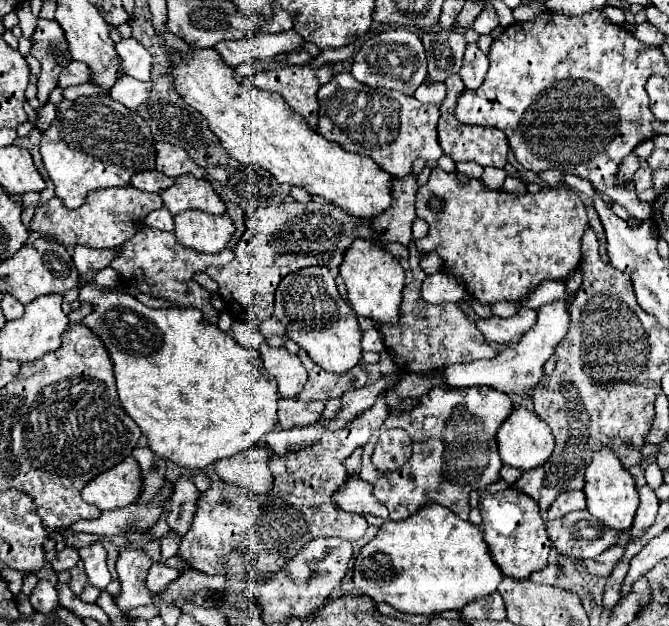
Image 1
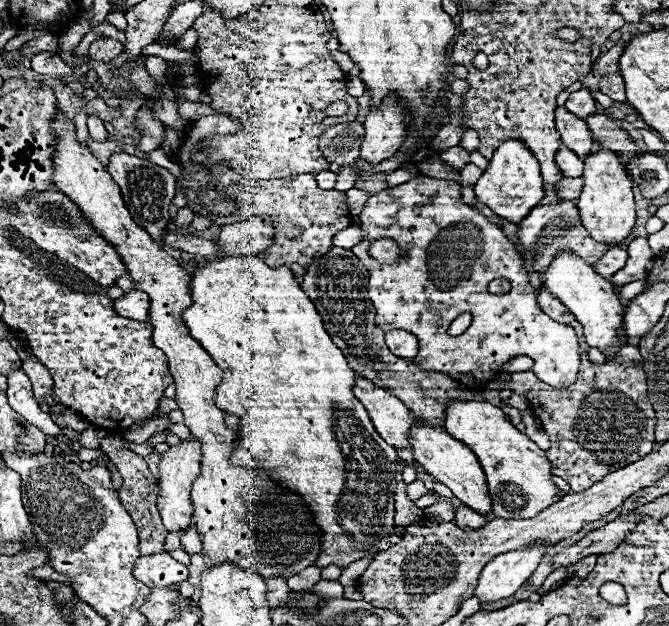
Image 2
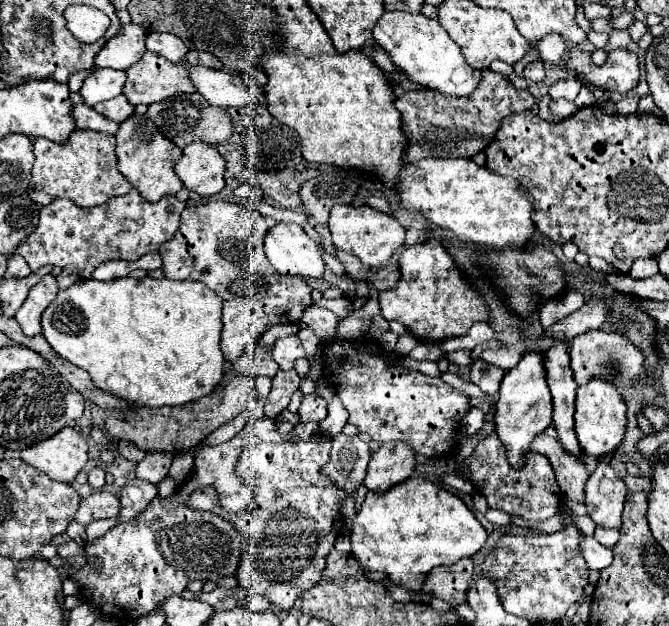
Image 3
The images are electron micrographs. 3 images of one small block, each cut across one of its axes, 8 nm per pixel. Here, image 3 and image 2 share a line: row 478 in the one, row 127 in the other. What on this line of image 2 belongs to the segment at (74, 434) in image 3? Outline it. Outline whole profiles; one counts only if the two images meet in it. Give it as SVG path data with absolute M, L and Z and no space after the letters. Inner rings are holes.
M64 112L56 114L52 130L58 134L52 178L56 188L62 194L68 194L68 198L80 206L84 218L116 246L116 252L124 258L124 266L128 266L134 288L144 290L150 296L148 320L154 326L154 344L168 356L168 368L176 384L176 402L184 412L184 424L190 428L192 436L202 442L202 472L192 484L192 504L204 556L210 558L212 566L216 566L216 562L236 562L242 570L256 570L264 580L290 578L312 566L320 554L322 532L314 524L308 506L302 504L292 490L270 482L262 470L230 464L230 454L238 446L238 434L224 424L224 412L214 406L214 392L222 382L222 370L188 334L188 328L180 318L180 310L192 306L192 292L188 290L190 274L132 220L122 202L120 188L92 156L90 148L76 142L74 124Z

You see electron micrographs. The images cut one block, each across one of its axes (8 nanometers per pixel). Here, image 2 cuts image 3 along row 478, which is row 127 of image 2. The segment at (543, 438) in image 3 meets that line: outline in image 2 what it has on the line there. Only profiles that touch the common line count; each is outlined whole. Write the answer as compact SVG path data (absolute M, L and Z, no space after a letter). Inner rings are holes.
M556 108L556 128L562 136L562 144L570 150L574 150L582 160L596 150L596 144L592 140L592 134L586 126L586 122L566 108Z

